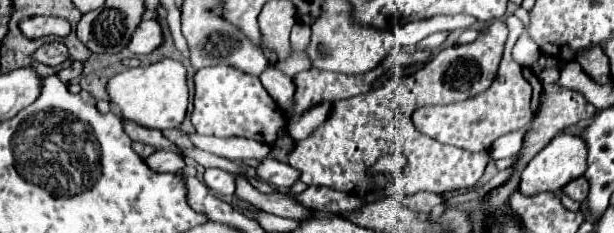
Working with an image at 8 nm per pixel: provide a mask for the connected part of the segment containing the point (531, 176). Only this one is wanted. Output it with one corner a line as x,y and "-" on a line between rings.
560,133
526,165
526,169
522,171
522,181
518,191
526,197
538,195
542,191
560,191
568,181
580,177
584,169
586,169
586,145
582,143
582,139
576,135

